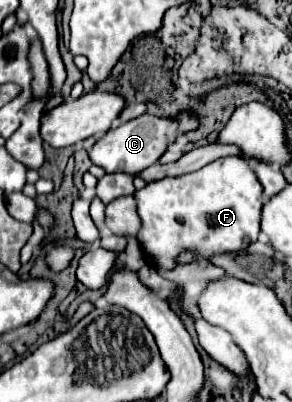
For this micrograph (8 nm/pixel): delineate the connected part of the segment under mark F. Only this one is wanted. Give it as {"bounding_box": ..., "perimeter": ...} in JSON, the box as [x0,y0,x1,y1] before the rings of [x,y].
{"bounding_box":[135,157,263,269],"perimeter":[[[221,157],[197,171],[179,175],[179,177],[165,177],[159,181],[149,183],[141,191],[135,193],[137,211],[143,221],[139,231],[139,245],[141,249],[163,269],[173,269],[175,257],[183,249],[195,251],[199,257],[207,259],[215,253],[233,253],[245,249],[249,243],[257,241],[259,223],[261,223],[261,207],[263,207],[263,187],[255,177],[253,169],[241,157]]]}

